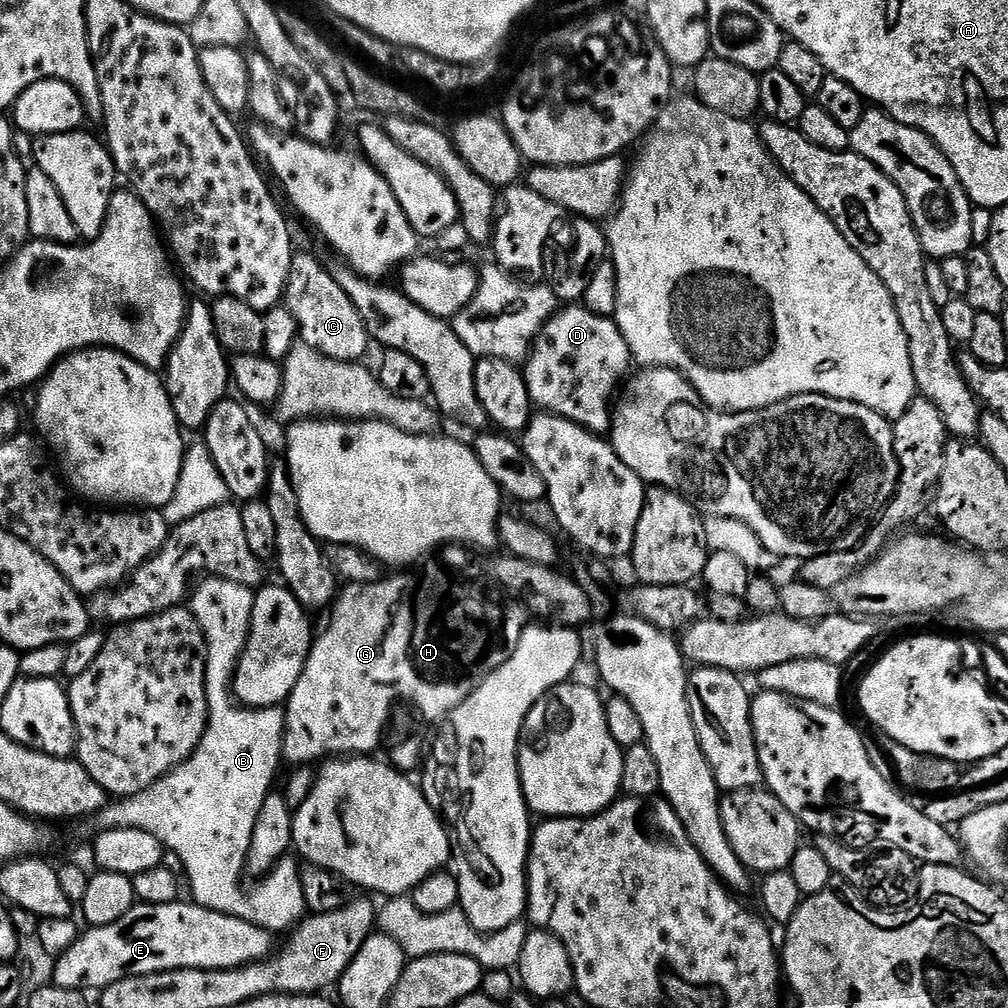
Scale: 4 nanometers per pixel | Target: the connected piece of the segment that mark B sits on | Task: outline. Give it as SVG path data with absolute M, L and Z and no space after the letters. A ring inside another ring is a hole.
M204 578L195 588L191 593L193 596L190 610L202 630L205 642L208 643L204 679L208 699L208 728L190 759L182 762L173 772L168 772L158 782L154 782L154 786L144 792L113 799L104 809L102 819L109 829L137 828L148 831L160 840L167 851L178 854L178 858L182 858L187 887L188 884L192 887L191 899L203 908L237 916L246 922L262 926L273 934L284 931L287 933L295 929L306 916L300 881L301 865L295 864L292 858L285 858L277 862L267 876L253 883L256 885L249 892L244 892L240 885L240 875L243 877L246 872L254 822L258 822L258 810L262 810L262 802L266 802L266 798L273 791L272 783L276 780L276 771L282 765L284 755L284 708L245 708L234 699L232 691L232 680L236 676L236 667L248 641L252 612L258 606L258 600L252 597L255 596L253 589L238 586L229 580Z

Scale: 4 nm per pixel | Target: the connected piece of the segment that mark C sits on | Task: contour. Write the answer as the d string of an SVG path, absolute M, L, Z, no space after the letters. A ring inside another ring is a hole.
M300 251L293 255L282 304L283 307L290 310L290 314L294 314L300 331L299 339L303 343L320 351L326 358L336 359L340 363L360 362L365 359L363 356L368 352L370 337L367 326L362 322L362 314L358 314L354 302L350 302L350 298L346 298L346 290L342 290L342 286L338 286L338 282L334 282L331 271L320 265L318 257Z

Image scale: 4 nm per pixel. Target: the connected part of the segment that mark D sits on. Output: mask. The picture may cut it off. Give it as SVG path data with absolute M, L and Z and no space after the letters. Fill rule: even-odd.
M564 306L545 322L544 329L533 340L532 351L528 353L522 371L526 390L537 409L566 418L588 432L604 434L612 426L614 393L621 381L629 375L628 367L633 367L633 364L630 346L626 346L626 338L622 338L622 330L615 319L594 314L583 306Z

